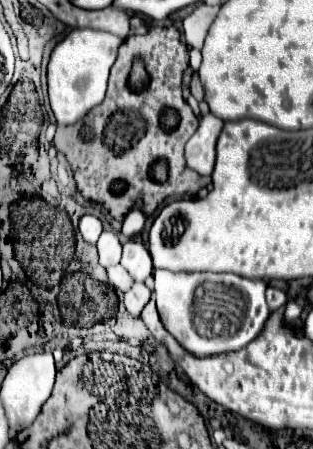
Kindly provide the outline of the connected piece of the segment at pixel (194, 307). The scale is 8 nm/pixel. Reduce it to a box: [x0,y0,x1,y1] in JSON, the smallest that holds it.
[153,269,269,357]

